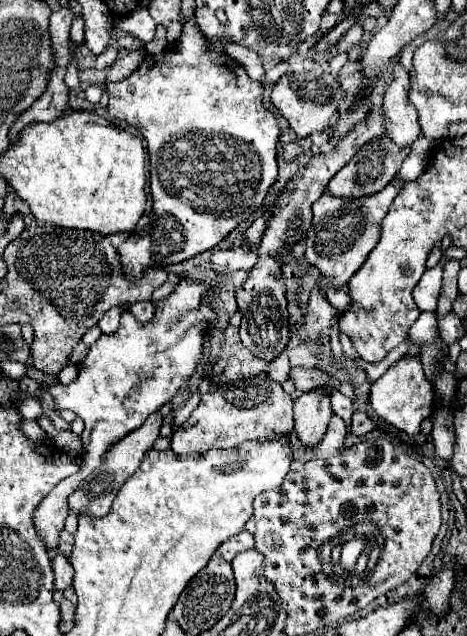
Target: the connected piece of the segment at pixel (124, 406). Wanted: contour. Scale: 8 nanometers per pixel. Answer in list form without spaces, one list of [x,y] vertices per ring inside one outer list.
[[[181,279],[169,297],[157,301],[151,321],[141,323],[133,313],[125,311],[121,315],[119,329],[111,335],[101,335],[89,347],[87,357],[79,363],[77,379],[69,385],[49,387],[57,411],[71,409],[85,423],[85,431],[81,433],[81,471],[63,479],[35,511],[35,527],[49,549],[57,547],[59,531],[63,529],[69,515],[67,495],[71,495],[71,491],[75,491],[81,481],[101,467],[105,453],[119,439],[141,427],[151,413],[157,413],[167,401],[171,401],[173,395],[195,373],[199,361],[203,359],[205,339],[217,325],[217,313],[207,303],[207,299],[207,285]]]

